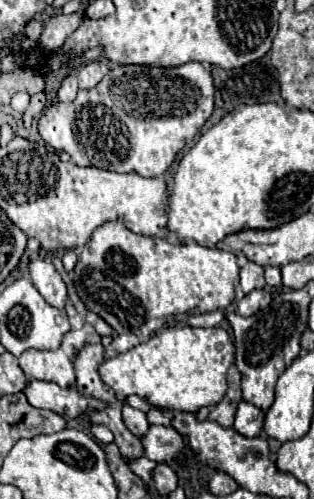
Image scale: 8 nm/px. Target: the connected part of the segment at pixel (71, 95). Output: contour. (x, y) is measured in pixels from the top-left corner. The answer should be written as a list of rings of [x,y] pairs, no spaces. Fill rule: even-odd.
[[[68,75],[62,81],[62,87],[58,91],[58,101],[60,103],[72,103],[76,99],[76,95],[78,95],[78,81],[76,81],[76,77]]]

